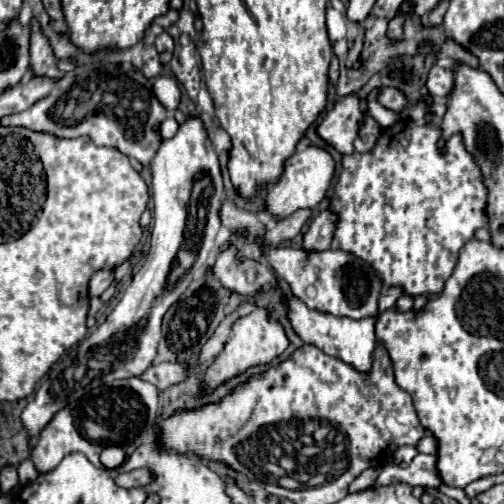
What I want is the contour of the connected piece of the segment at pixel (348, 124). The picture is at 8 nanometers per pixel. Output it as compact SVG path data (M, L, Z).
M346 96L334 104L334 108L324 116L324 120L318 124L316 134L336 148L340 154L352 154L354 152L354 138L358 134L358 128L362 124L362 112L358 104L358 96Z

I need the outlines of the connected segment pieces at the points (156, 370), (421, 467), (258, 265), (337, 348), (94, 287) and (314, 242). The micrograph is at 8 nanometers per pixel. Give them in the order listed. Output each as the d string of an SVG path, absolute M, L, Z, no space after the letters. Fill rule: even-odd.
M162 362L156 366L150 366L142 376L142 380L154 384L160 392L166 390L168 386L174 386L186 378L186 370L178 362Z
M418 454L418 456L414 456L414 460L406 468L400 468L398 464L388 464L382 468L376 484L386 486L392 482L406 482L410 486L438 488L442 484L442 480L436 470L436 462L438 462L436 456Z
M238 246L224 250L214 264L214 276L228 288L242 296L252 296L274 284L274 276L264 262L236 262Z
M296 296L288 298L288 308L290 308L290 322L294 326L294 332L306 344L312 344L312 346L320 348L322 352L326 352L326 354L330 354L334 358L340 358L342 362L350 364L352 368L356 368L362 374L370 374L370 370L372 370L372 358L374 358L374 350L376 350L374 324L376 324L378 316L360 318L360 320L336 318L332 314L322 314L322 312L306 308Z
M98 270L96 274L92 274L88 290L90 296L102 296L102 292L114 282L114 270Z
M328 210L318 214L308 232L304 234L304 242L302 242L302 250L306 252L324 252L330 248L332 244L332 232L334 232L334 220L336 216L330 214Z

